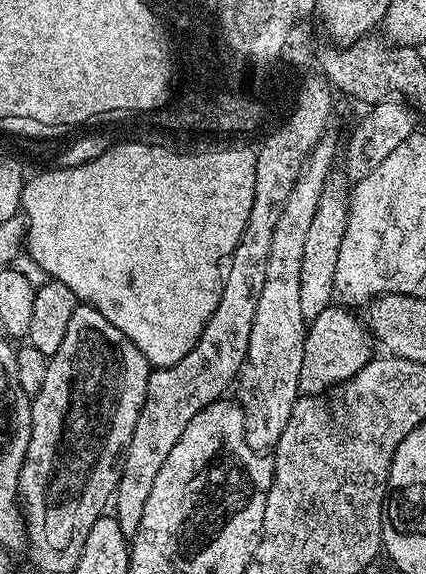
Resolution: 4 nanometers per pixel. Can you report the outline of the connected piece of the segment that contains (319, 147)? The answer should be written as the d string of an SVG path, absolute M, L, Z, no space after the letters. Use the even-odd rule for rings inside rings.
M323 135L304 161L296 177L296 185L292 185L292 193L288 193L288 201L284 203L284 213L280 213L280 221L276 221L276 229L272 229L272 245L268 249L268 265L264 269L264 289L260 289L260 297L256 301L256 317L252 319L252 333L248 337L248 353L236 380L236 402L244 413L244 437L253 451L266 453L278 444L280 433L284 433L284 425L288 425L288 417L292 417L294 402L300 397L300 365L304 362L308 326L304 313L300 313L300 264L304 258L304 241L308 238L312 217L316 217L316 205L320 205L324 185L335 170L334 158L340 155L340 143L338 145L332 135Z

